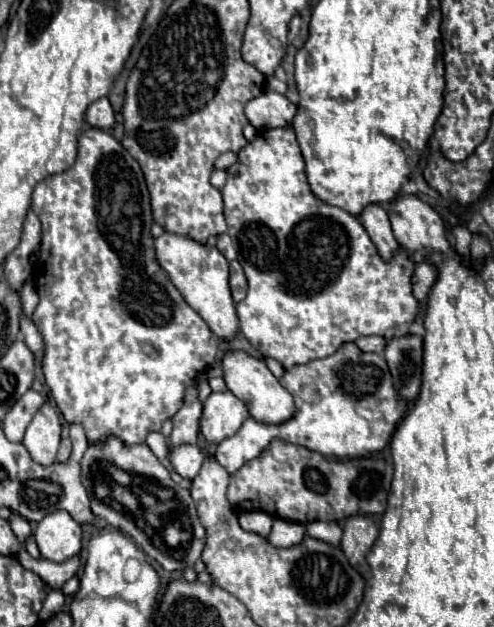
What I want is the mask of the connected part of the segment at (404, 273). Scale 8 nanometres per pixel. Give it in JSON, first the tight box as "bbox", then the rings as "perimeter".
{"bbox":[222,128,420,370],"perimeter":[[[272,128],[272,130],[262,130],[260,136],[256,136],[256,140],[248,142],[240,152],[238,152],[238,162],[234,162],[228,168],[228,180],[222,188],[222,196],[224,196],[224,216],[226,216],[226,224],[228,224],[228,234],[238,250],[238,262],[242,264],[246,278],[248,278],[248,294],[242,302],[236,304],[238,310],[238,320],[240,320],[240,332],[248,338],[248,342],[264,356],[264,358],[274,358],[282,364],[284,370],[290,370],[296,364],[308,364],[312,360],[318,358],[326,358],[330,354],[334,354],[342,344],[346,342],[356,342],[356,338],[360,336],[382,336],[382,338],[394,338],[394,336],[406,336],[410,330],[410,324],[414,322],[414,318],[420,312],[420,302],[414,298],[412,294],[412,274],[416,268],[416,262],[408,256],[408,252],[404,248],[398,248],[398,252],[390,258],[384,260],[378,254],[378,248],[372,244],[370,236],[366,234],[364,226],[358,222],[356,216],[352,216],[350,212],[330,206],[326,202],[322,202],[320,198],[316,198],[310,190],[308,178],[306,178],[306,164],[302,158],[302,150],[298,146],[296,134],[292,128]]]}

